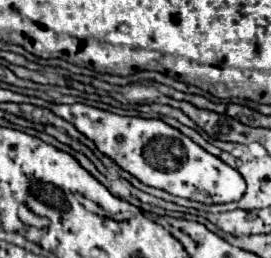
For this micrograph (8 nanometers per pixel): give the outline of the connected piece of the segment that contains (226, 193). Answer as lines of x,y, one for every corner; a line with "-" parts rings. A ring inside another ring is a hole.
32,98
28,100
28,104
48,108
56,116
70,122
78,132
90,138
102,154
112,158
122,170
130,172
134,178
138,178
146,186
160,188
174,196
196,200
202,204
234,202
234,200
240,200
242,192
246,190
244,178
234,168
224,164
220,158
208,154
204,148
194,144
180,130
168,126
162,120
118,116
86,104
66,106
66,104
52,104
40,98

